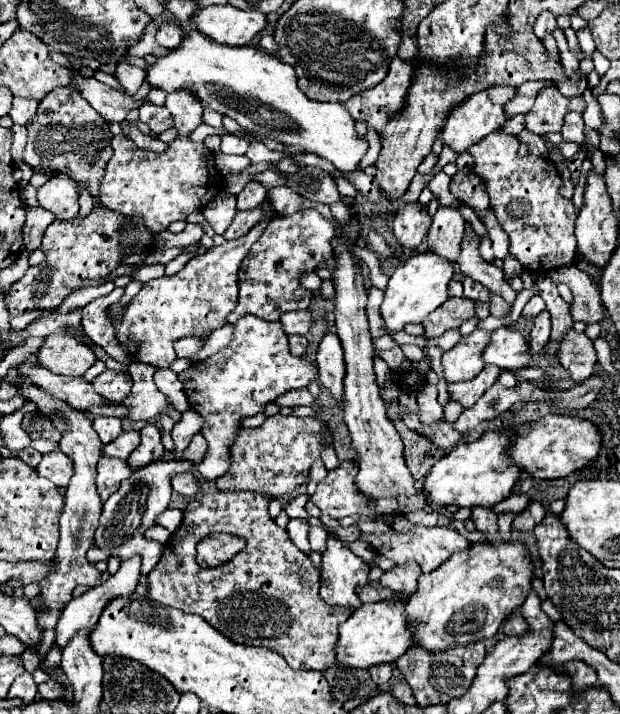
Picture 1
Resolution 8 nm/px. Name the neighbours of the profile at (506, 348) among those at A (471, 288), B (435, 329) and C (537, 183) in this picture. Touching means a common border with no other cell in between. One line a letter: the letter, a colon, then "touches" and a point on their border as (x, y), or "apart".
A: apart
B: apart
C: apart

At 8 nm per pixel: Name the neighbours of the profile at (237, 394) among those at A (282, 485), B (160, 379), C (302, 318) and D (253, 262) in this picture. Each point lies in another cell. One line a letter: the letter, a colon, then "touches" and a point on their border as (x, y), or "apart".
A: touches (230, 456)
B: touches (184, 392)
C: touches (282, 329)
D: touches (256, 316)

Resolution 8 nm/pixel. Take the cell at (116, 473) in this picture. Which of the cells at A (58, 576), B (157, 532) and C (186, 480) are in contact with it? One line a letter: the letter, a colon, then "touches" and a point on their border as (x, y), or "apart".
A: touches (94, 479)
B: apart
C: apart

